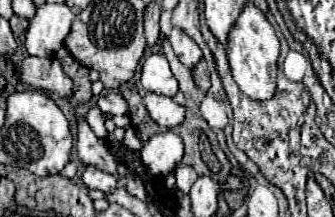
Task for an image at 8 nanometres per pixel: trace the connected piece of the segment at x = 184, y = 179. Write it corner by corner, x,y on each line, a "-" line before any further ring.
187,166
185,170
177,168
177,170
175,170
175,176
177,176
177,188
179,188
181,192
189,194
189,190
191,190
193,182
197,180
197,174
195,174
195,170
193,170
193,168
189,168
189,166

